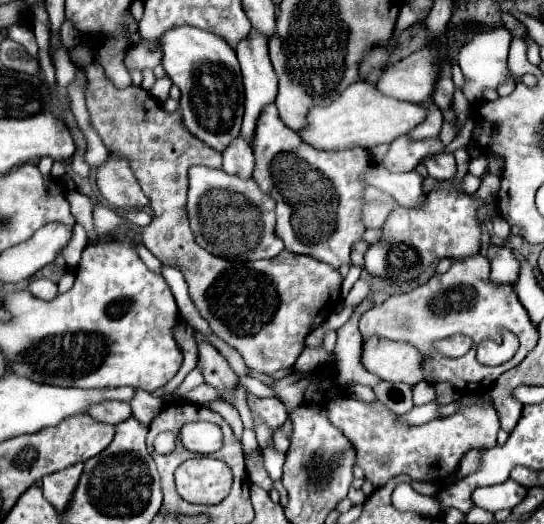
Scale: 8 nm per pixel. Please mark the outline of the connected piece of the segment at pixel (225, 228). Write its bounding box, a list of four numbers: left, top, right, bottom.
[187,168,285,260]

